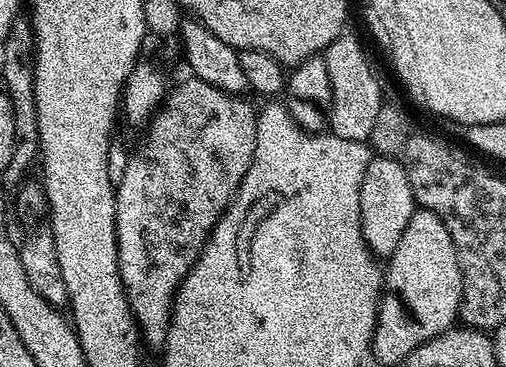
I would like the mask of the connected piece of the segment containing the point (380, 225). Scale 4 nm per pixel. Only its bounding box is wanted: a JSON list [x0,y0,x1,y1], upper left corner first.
[359,155,415,258]

